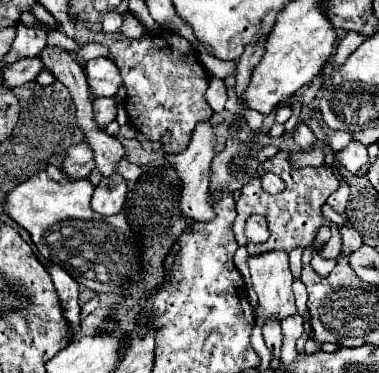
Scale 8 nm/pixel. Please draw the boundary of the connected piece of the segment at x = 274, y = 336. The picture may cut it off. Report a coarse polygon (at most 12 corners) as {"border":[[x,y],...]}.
{"border":[[281,325],[263,327],[265,345],[273,357],[281,355]]}

